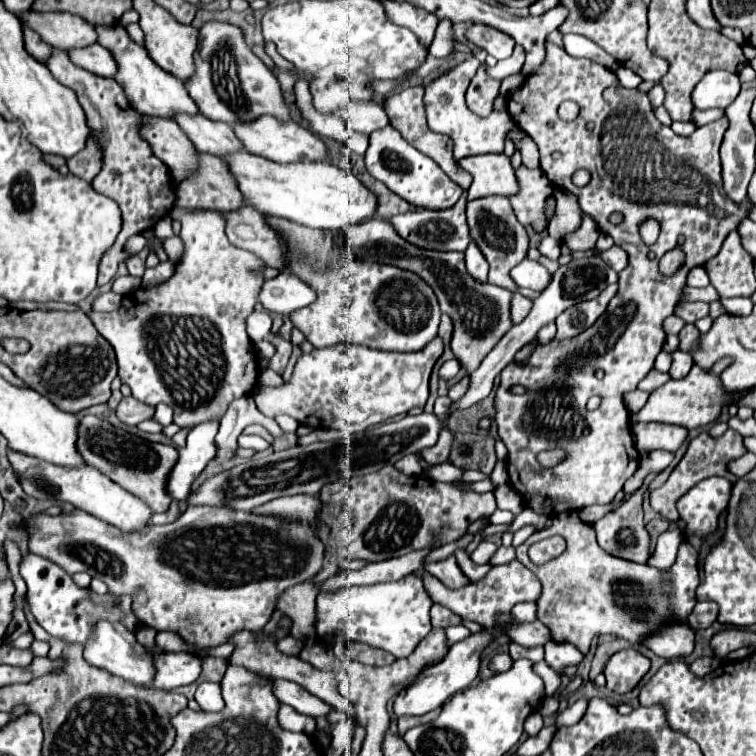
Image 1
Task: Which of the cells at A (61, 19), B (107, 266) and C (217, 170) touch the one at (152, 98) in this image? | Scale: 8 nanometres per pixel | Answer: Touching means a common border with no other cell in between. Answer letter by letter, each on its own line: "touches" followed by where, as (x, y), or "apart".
A: touches (96, 33)
B: touches (126, 97)
C: apart

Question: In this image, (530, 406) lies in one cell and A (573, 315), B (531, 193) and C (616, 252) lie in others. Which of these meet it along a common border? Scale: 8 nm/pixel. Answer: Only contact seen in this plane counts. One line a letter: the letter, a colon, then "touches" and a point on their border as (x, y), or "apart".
A: touches (594, 321)
B: touches (547, 177)
C: touches (625, 253)

